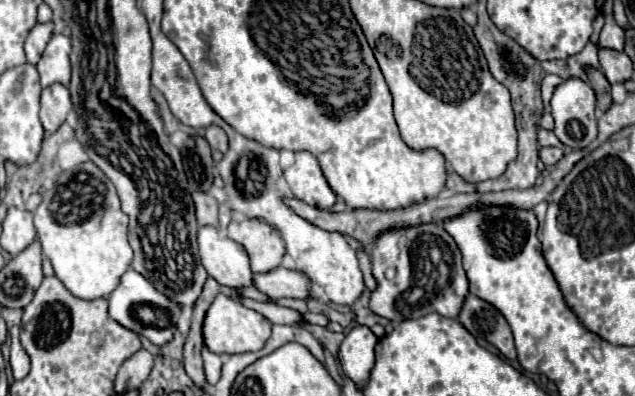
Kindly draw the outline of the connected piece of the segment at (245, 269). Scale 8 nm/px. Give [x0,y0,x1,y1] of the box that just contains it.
[198,225,252,289]

